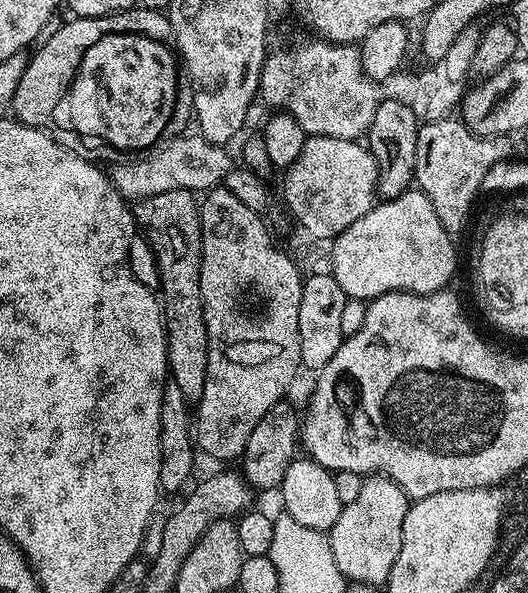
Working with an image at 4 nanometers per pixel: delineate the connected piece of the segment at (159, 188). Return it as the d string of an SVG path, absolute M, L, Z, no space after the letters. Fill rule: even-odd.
M199 134L187 135L176 136L140 159L126 160L123 164L112 163L109 168L111 185L128 202L144 200L153 194L165 194L165 190L185 190L199 194L222 185L223 179L229 175L233 167L231 156L227 153L228 149L210 144Z

